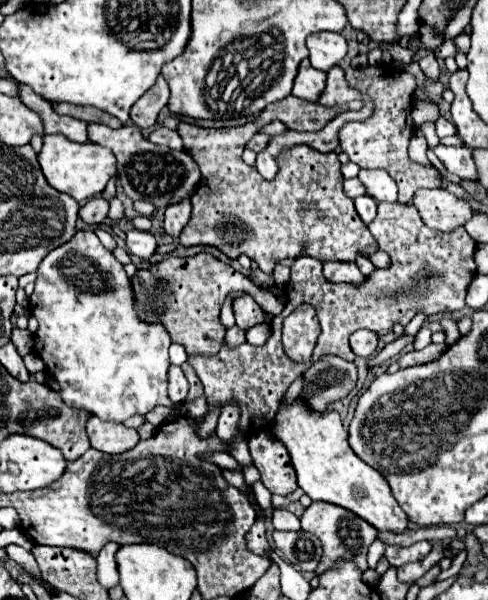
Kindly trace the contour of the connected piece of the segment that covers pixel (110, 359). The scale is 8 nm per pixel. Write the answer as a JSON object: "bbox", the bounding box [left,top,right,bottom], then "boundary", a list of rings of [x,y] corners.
{"bbox":[28,231,170,423],"boundary":[[[76,231],[68,243],[56,247],[42,259],[28,309],[38,319],[34,353],[44,361],[46,375],[58,381],[64,403],[116,423],[122,423],[132,415],[146,415],[156,405],[168,407],[166,373],[170,367],[170,335],[164,331],[162,323],[144,323],[136,315],[132,281],[126,275],[124,265],[100,243],[96,233]]]}

